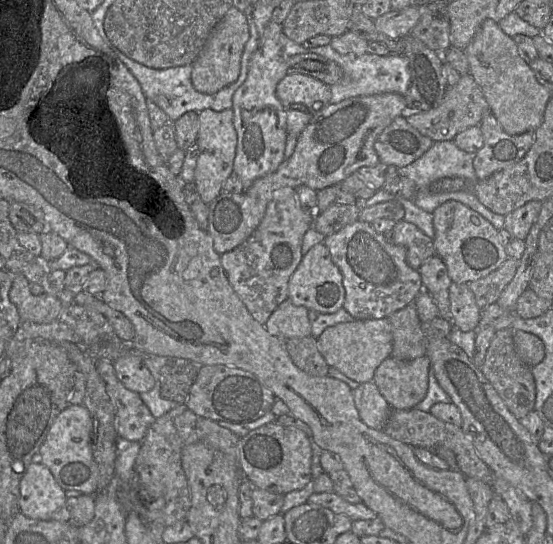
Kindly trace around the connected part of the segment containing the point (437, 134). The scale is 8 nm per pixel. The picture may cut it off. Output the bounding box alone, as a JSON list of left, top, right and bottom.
[406,74,491,142]

